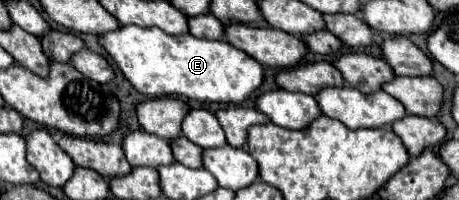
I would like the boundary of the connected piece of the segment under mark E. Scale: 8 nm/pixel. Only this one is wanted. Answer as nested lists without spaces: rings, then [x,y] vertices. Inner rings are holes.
[[[121,26],[115,32],[107,32],[99,36],[99,42],[109,52],[109,56],[115,60],[117,68],[129,78],[129,82],[135,86],[137,92],[149,96],[149,98],[161,98],[161,96],[185,96],[199,102],[219,102],[219,104],[243,104],[251,94],[255,94],[263,84],[263,66],[251,58],[249,54],[243,54],[239,48],[225,40],[201,40],[191,34],[183,36],[169,36],[159,28],[141,28],[141,26]]]

